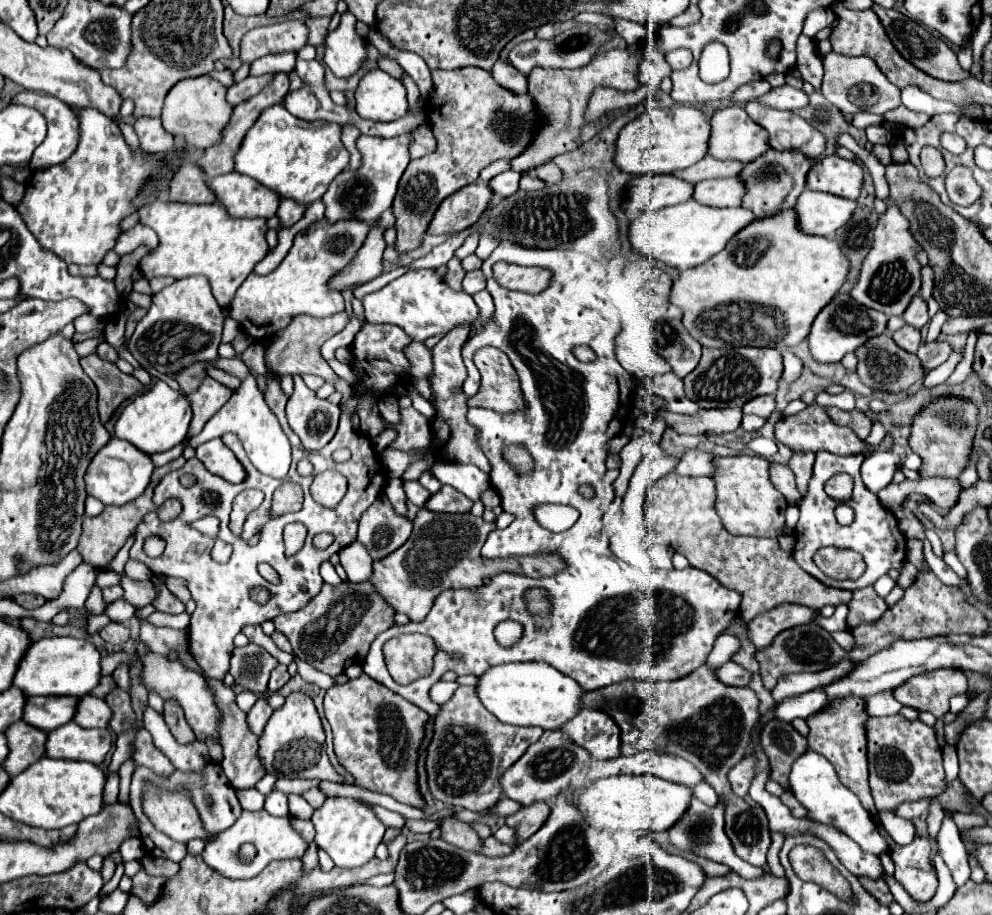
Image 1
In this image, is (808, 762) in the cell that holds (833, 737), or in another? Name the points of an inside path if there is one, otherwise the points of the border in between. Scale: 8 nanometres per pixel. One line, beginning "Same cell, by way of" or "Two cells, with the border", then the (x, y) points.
Two cells, with the border (809, 747), (823, 754), (835, 766), (838, 778), (840, 778), (842, 784), (850, 788), (858, 796), (862, 806), (870, 814)

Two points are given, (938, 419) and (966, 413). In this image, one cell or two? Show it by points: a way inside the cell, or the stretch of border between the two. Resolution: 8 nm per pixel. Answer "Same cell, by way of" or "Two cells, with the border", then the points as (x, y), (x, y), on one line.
Same cell, by way of (954, 420)

